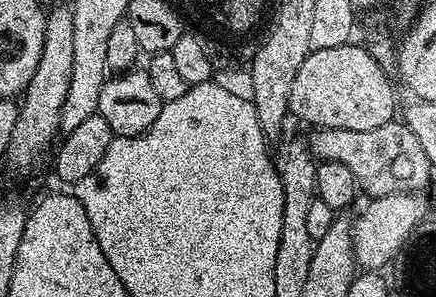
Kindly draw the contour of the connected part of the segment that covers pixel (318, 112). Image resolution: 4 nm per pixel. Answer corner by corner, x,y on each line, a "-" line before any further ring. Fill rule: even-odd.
349,44
347,46
339,46
338,48
322,48
321,50
312,50
305,60
302,61
301,67
298,68
297,75
294,76
294,82
290,87
288,108
291,117
301,118
304,122
309,122
309,127
323,128
329,130
330,128
350,128
358,132
370,132
370,128
382,128
382,124
393,121
398,114
398,106
396,110
396,90
392,87
389,71
383,70
382,67
376,63
374,56
370,56
370,52
363,45

